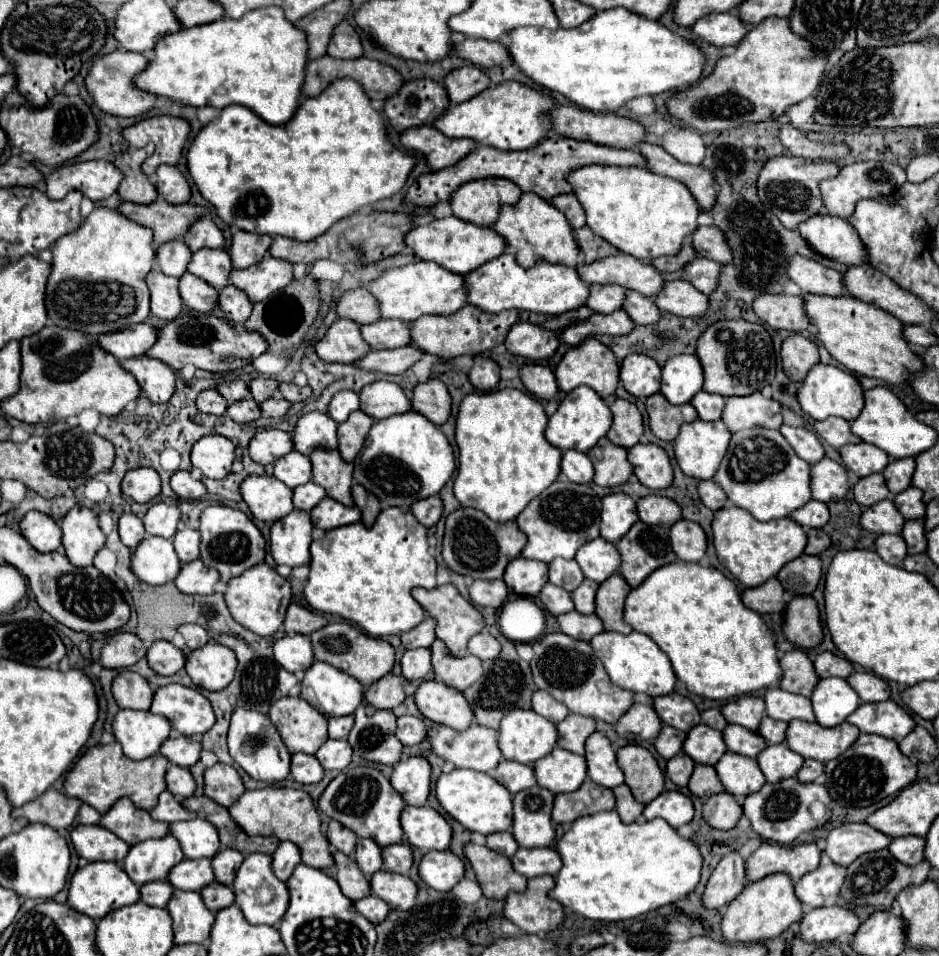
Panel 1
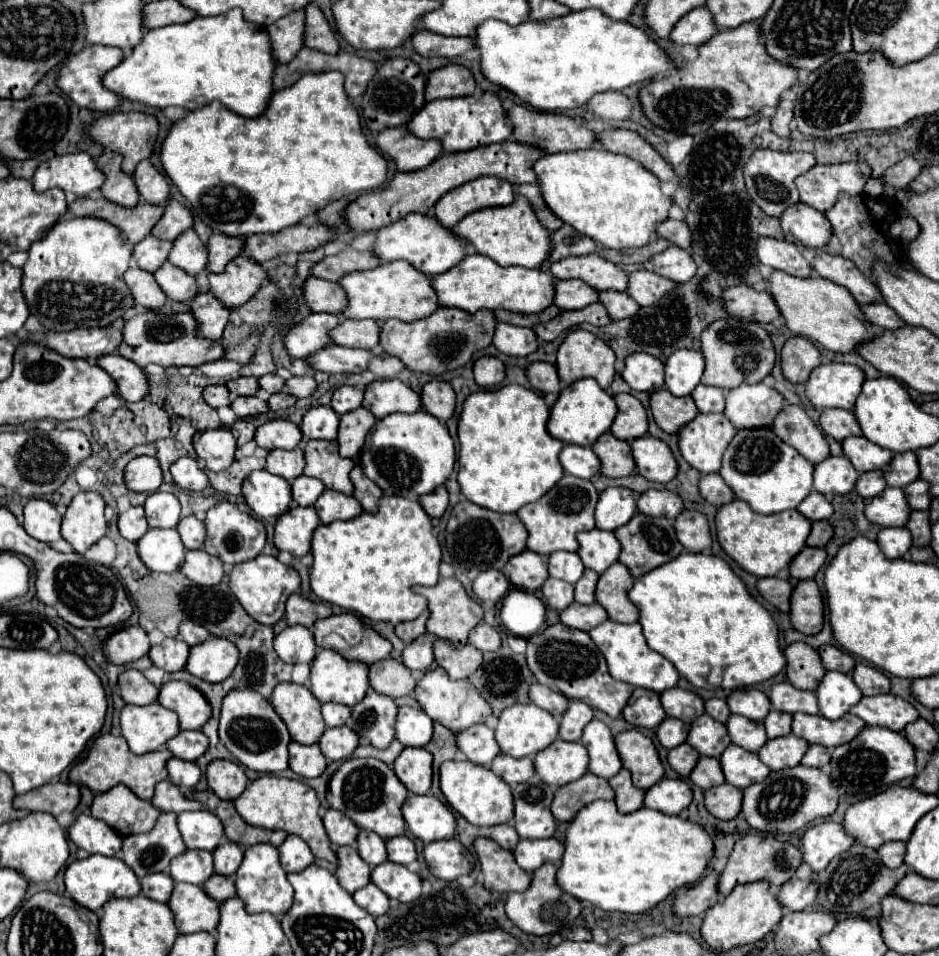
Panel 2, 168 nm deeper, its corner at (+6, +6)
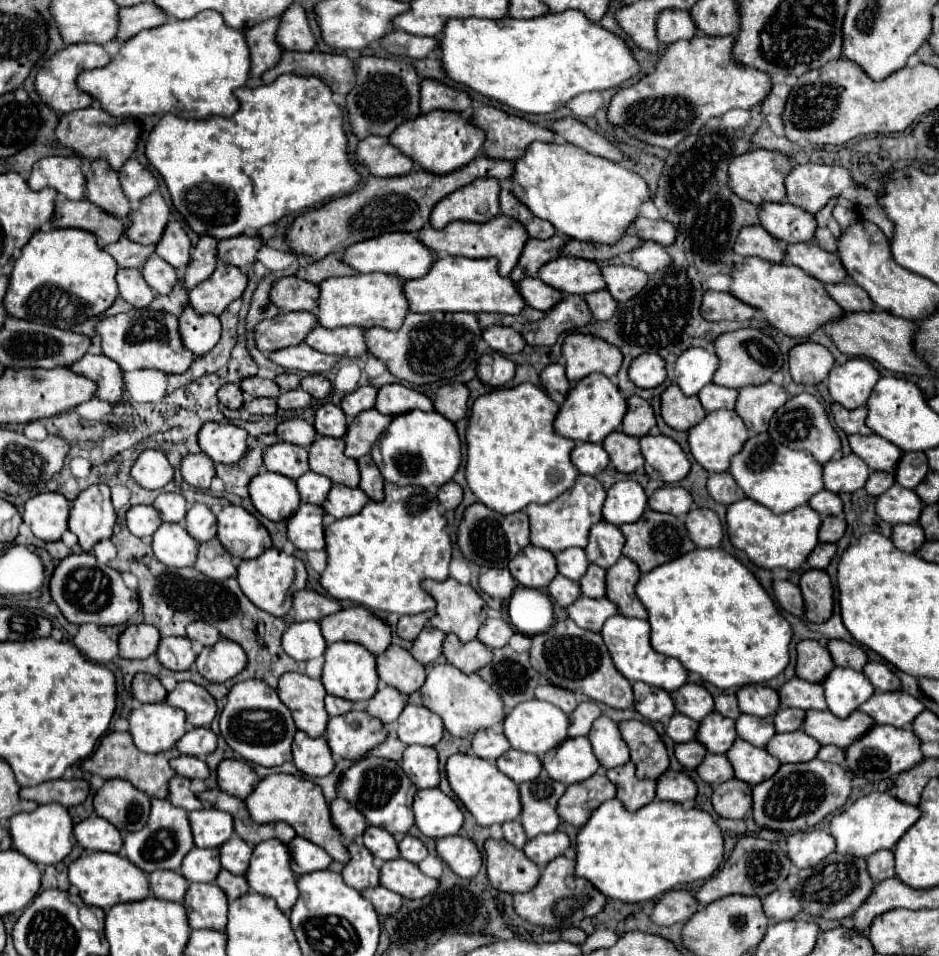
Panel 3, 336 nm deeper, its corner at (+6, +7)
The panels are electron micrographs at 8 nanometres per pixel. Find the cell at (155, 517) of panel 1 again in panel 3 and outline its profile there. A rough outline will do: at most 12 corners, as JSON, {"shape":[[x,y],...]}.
{"shape":[[160,493],[152,503],[164,523],[180,523],[186,499]]}

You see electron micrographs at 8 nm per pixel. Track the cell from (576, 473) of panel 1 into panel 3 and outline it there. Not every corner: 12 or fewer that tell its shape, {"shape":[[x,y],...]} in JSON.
{"shape":[[576,443],[570,457],[582,475],[610,463],[602,445]]}

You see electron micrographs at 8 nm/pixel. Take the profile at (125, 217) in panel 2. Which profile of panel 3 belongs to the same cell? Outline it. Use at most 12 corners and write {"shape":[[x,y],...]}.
{"shape":[[58,195],[54,225],[92,231],[106,247],[124,237],[118,219],[86,197]]}

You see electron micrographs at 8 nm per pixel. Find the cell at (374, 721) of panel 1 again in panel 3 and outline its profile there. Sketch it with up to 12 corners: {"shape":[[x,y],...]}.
{"shape":[[388,685],[368,701],[366,713],[394,723],[406,697]]}

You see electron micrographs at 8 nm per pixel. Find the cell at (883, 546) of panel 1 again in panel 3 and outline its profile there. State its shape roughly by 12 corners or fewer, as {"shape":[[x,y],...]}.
{"shape":[[918,523],[894,525],[892,543],[904,553],[914,553],[922,543]]}

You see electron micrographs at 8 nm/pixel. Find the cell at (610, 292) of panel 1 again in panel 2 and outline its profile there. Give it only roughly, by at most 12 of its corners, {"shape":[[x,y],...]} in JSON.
{"shape":[[556,280],[554,306],[578,310],[598,302],[582,280]]}

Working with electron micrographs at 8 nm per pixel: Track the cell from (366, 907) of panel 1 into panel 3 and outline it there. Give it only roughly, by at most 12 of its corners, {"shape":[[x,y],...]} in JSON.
{"shape":[[384,887],[364,889],[378,915],[396,913],[402,897]]}

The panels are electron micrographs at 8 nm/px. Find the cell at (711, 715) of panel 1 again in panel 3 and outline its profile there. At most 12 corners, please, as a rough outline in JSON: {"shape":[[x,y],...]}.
{"shape":[[736,695],[716,697],[714,709],[728,719],[740,715]]}

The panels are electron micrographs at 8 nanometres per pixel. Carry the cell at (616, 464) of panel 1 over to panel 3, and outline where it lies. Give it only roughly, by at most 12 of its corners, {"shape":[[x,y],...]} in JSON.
{"shape":[[610,433],[602,447],[620,473],[640,471],[644,457],[636,437]]}

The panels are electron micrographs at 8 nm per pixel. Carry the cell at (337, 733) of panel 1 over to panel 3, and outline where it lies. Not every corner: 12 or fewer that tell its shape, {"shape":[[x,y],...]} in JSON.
{"shape":[[326,695],[326,713],[330,717],[352,711],[352,701]]}

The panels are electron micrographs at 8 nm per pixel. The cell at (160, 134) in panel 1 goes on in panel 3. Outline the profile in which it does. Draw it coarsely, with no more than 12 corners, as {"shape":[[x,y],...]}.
{"shape":[[102,109],[62,115],[62,145],[112,169],[134,155],[140,123]]}

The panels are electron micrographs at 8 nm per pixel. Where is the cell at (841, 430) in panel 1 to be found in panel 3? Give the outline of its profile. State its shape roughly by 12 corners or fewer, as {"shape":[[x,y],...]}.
{"shape":[[832,403],[834,423],[846,433],[870,435],[866,409]]}

